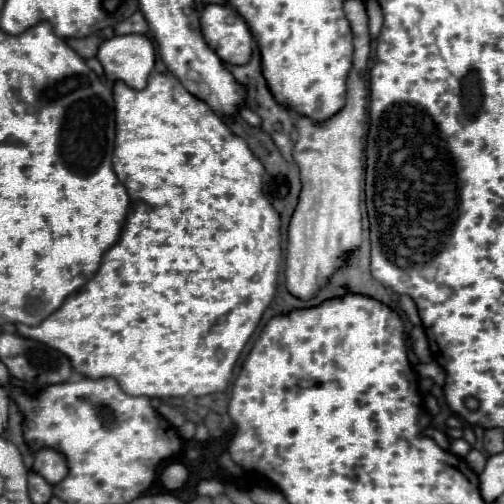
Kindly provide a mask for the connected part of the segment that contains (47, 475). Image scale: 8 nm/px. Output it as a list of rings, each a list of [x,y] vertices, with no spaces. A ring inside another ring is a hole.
[[[41,448],[37,454],[35,454],[35,464],[33,464],[33,470],[39,472],[49,484],[57,484],[61,482],[69,468],[67,468],[67,460],[61,452],[53,450],[53,448]]]

